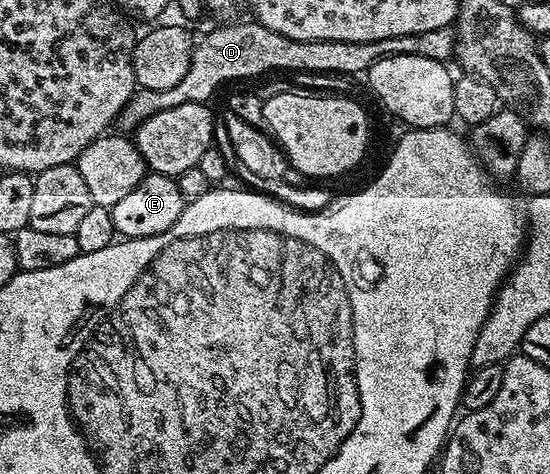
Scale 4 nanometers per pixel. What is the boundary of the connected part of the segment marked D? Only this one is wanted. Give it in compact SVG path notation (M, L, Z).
M248 23L225 24L222 28L211 29L202 40L198 39L193 46L191 66L187 66L187 74L183 74L182 80L176 86L171 86L171 90L137 88L118 113L116 127L135 130L143 121L151 118L151 114L159 114L159 110L212 101L220 84L228 80L249 80L272 68L277 72L334 72L337 76L357 76L360 72L361 75L368 73L375 62L388 56L415 54L421 58L449 62L457 51L457 34L452 27L427 30L423 34L403 34L399 38L385 38L379 42L323 42L287 38L283 34L275 34L275 30L267 30L267 26L262 24Z

